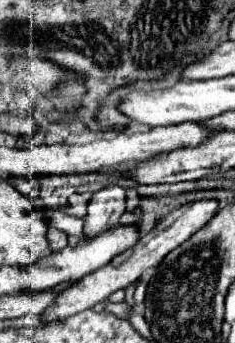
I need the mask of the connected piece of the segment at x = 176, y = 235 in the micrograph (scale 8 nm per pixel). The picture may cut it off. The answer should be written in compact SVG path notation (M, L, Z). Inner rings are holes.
M195 201L189 205L179 207L177 211L169 213L165 219L161 219L155 229L147 235L141 237L141 241L137 241L137 245L133 245L133 249L119 253L117 257L113 257L113 261L109 261L109 265L103 265L101 269L97 269L95 273L85 275L83 279L71 283L71 287L67 287L65 291L59 293L57 301L53 301L53 305L49 305L49 309L45 309L45 313L41 313L41 325L49 325L49 323L59 323L67 317L73 317L85 309L95 307L97 303L107 301L107 297L111 293L115 293L115 289L125 289L127 285L135 283L147 269L157 267L161 263L161 259L173 249L179 247L183 241L187 241L195 231L199 231L217 211L217 201Z

